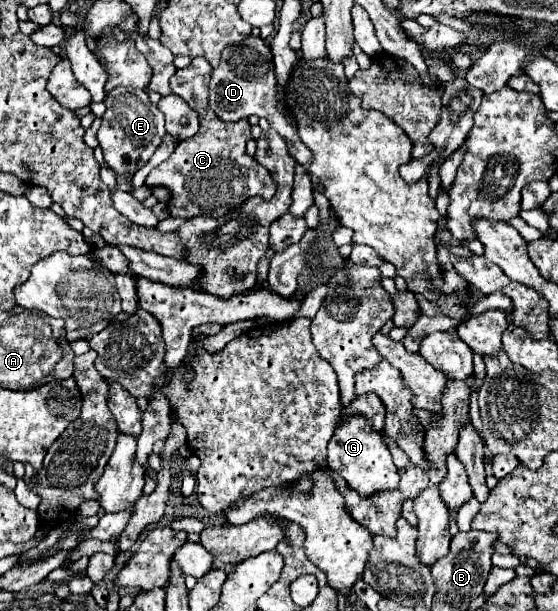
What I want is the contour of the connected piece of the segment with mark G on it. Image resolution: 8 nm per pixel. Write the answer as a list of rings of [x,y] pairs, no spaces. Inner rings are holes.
[[[349,415],[339,419],[337,429],[329,441],[329,455],[327,465],[331,471],[339,473],[351,489],[355,489],[359,495],[369,497],[371,493],[383,491],[383,489],[395,489],[399,485],[399,473],[393,465],[391,451],[387,449],[383,437],[371,429],[371,423],[361,415]]]

